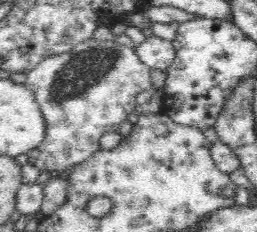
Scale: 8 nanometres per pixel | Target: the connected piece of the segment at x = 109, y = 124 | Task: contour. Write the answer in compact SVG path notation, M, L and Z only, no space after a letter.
M90 38L86 42L80 42L71 51L46 58L39 66L30 69L23 85L34 93L45 120L43 141L27 154L27 162L36 166L40 173L47 170L61 174L66 169L86 162L87 158L101 149L100 137L118 131L119 124L138 105L137 96L150 89L152 82L150 68L139 60L134 46L124 44L120 38L101 42Z

